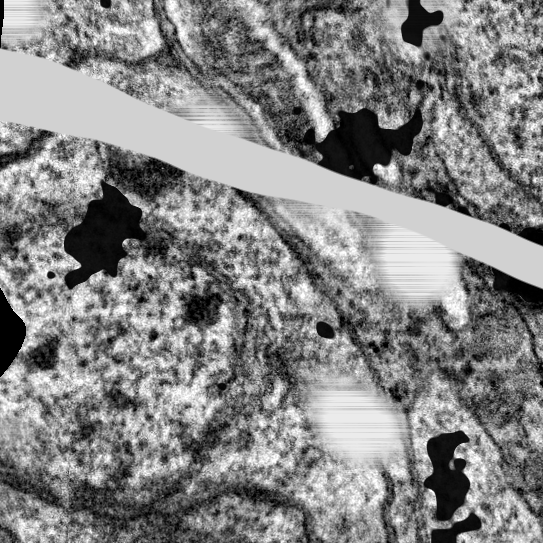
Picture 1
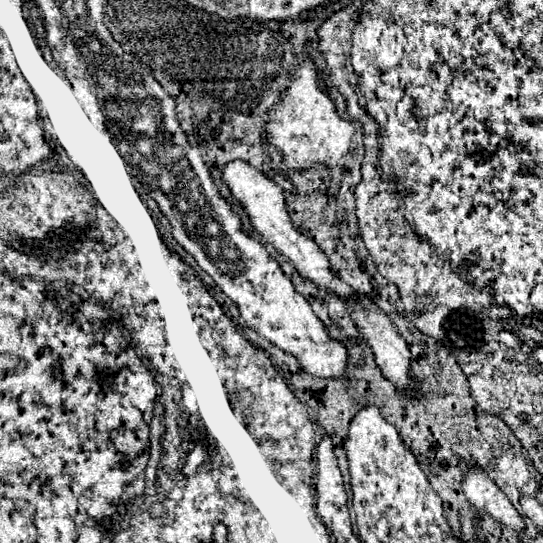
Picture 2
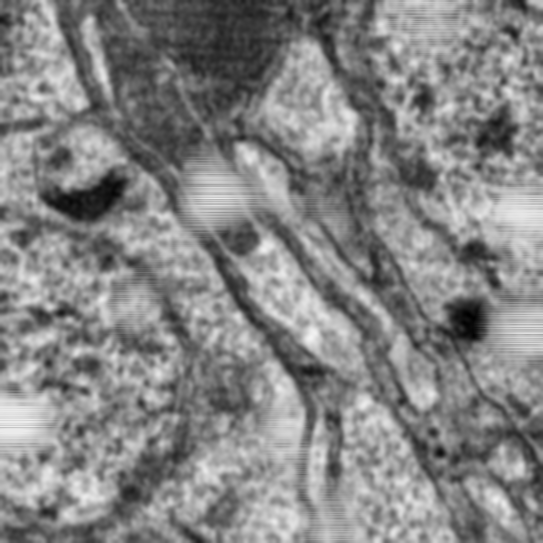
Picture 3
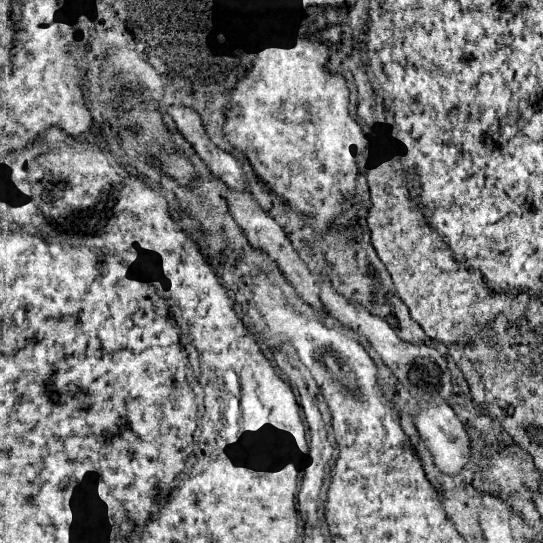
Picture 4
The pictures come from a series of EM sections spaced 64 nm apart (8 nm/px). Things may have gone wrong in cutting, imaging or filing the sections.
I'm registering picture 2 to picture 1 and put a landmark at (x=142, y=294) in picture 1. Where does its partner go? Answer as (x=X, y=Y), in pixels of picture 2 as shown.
(x=55, y=363)

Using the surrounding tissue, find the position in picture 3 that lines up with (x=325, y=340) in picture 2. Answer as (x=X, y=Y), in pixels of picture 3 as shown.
(x=329, y=320)

